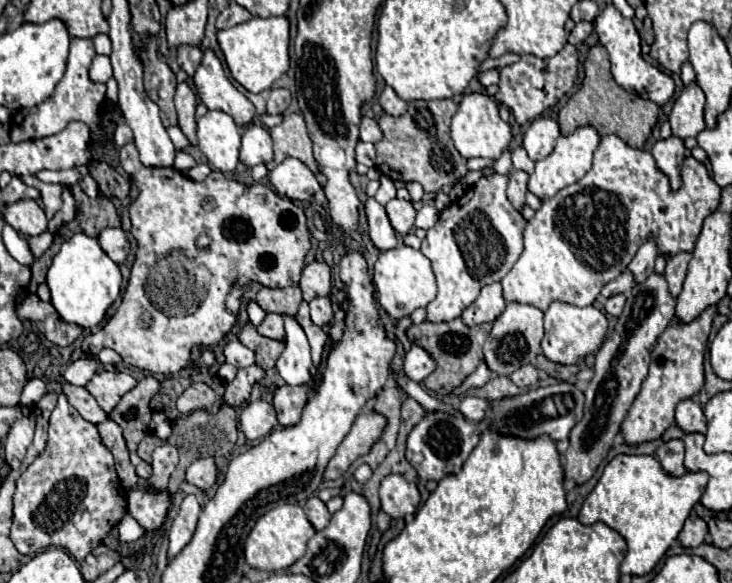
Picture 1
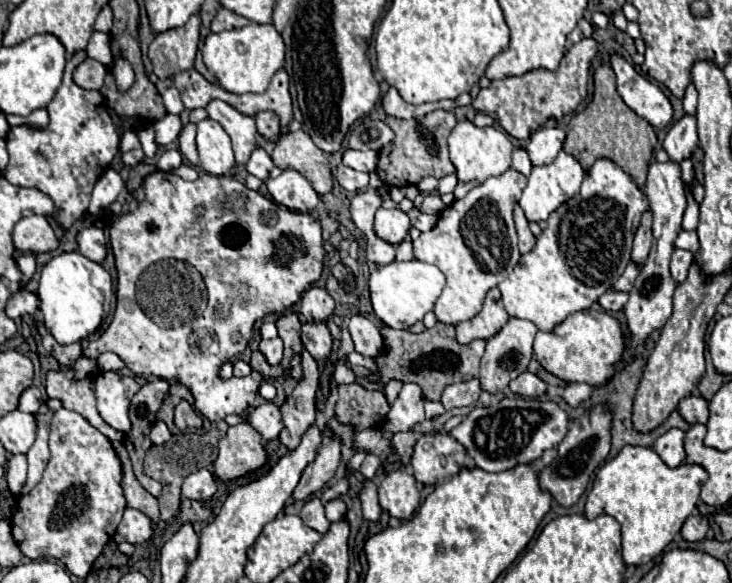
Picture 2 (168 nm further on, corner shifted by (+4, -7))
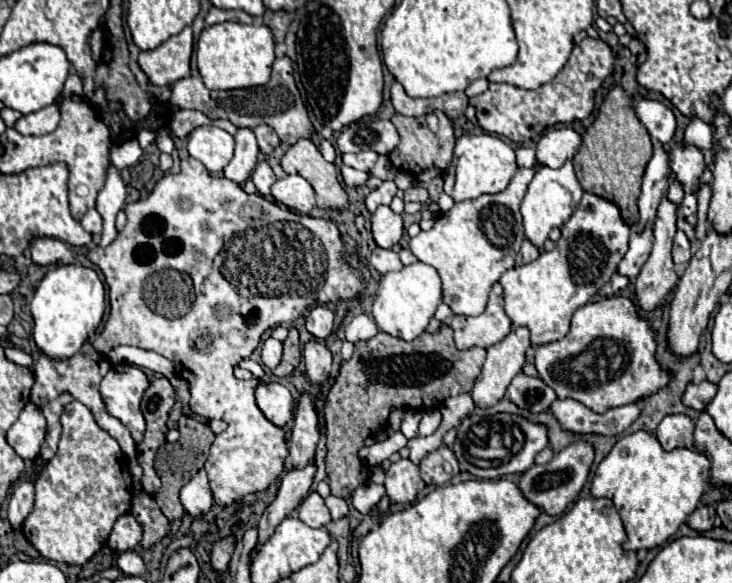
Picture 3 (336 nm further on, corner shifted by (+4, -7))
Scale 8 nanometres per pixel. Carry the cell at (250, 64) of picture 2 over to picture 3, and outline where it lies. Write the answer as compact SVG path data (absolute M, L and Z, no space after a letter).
M221 22L207 26L197 40L197 68L203 84L211 90L233 90L261 86L271 76L271 64L275 60L275 40L271 30L261 26L245 26L239 22Z

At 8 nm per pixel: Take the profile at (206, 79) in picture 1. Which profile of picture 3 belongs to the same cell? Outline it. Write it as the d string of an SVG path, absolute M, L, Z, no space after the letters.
M239 128L239 132L235 134L235 156L225 166L223 176L233 180L235 184L247 182L257 164L257 158L259 158L259 148L253 130Z

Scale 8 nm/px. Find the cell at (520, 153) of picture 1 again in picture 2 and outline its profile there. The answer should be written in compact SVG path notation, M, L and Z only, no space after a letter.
M523 148L513 150L513 164L511 164L511 168L517 170L517 172L521 172L521 174L525 174L525 176L531 174L533 164L531 164L531 160L529 160L529 156L527 156L527 152Z

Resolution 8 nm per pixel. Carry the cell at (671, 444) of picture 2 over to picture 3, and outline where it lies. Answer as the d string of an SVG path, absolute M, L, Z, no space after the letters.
M669 414L657 426L655 436L659 438L665 450L675 448L693 448L693 430L695 422L685 414Z

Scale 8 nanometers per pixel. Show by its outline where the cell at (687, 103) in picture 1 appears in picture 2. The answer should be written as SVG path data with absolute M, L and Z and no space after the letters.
M685 114L679 122L675 122L663 140L663 148L675 162L689 158L697 146L697 122L691 114Z

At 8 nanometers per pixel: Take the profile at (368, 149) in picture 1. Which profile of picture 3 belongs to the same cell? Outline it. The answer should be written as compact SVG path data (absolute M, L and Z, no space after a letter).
M357 152L357 154L343 154L343 164L351 166L351 168L357 168L357 170L363 170L363 172L369 172L375 162L377 162L379 154L375 152Z

